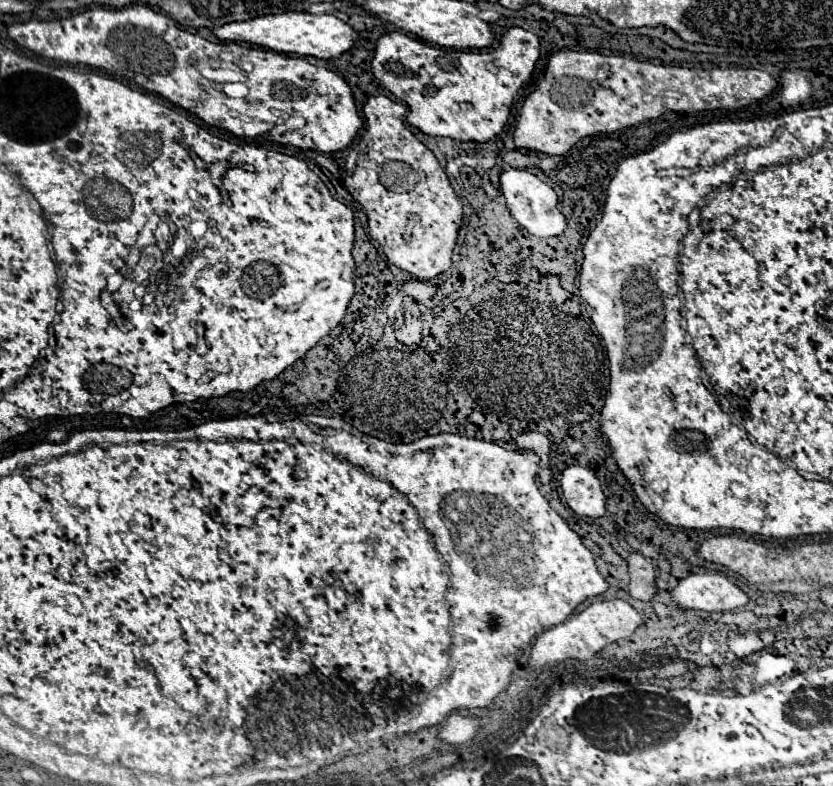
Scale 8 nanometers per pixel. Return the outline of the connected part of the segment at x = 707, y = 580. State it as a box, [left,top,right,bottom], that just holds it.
[671,573,749,613]

